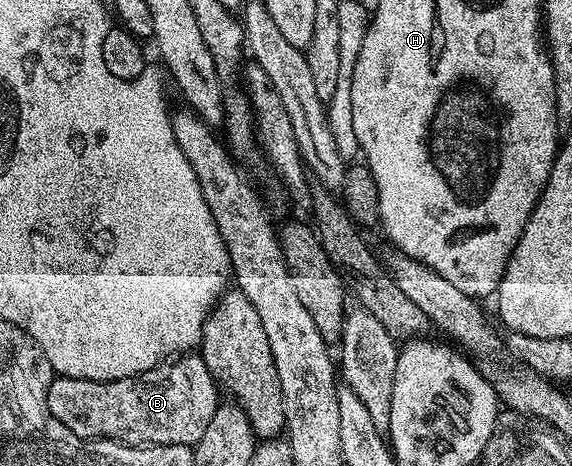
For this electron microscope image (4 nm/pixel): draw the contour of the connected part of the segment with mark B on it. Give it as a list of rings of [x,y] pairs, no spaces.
[[[182,356],[177,359],[178,366],[163,364],[139,374],[136,378],[121,378],[115,382],[93,382],[79,378],[56,376],[48,388],[48,412],[64,424],[79,440],[109,440],[124,442],[127,446],[171,446],[180,444],[191,448],[197,446],[204,428],[212,420],[220,405],[220,387],[208,372],[201,357]]]

